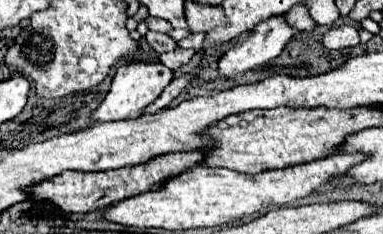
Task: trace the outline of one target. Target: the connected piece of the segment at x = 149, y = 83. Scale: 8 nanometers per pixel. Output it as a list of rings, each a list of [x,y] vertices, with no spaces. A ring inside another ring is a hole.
[[[143,62],[123,64],[123,66],[117,68],[117,72],[113,76],[111,90],[105,94],[103,102],[99,104],[99,108],[91,112],[91,120],[93,122],[111,122],[111,120],[135,118],[151,102],[155,102],[161,96],[161,92],[169,86],[171,80],[173,80],[173,70],[169,70],[163,64],[143,64]]]

